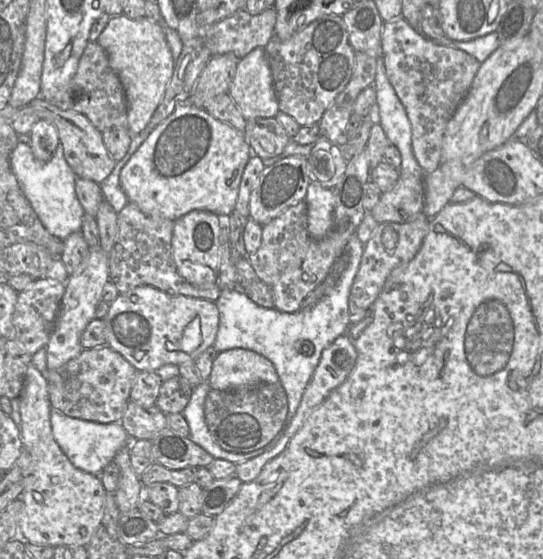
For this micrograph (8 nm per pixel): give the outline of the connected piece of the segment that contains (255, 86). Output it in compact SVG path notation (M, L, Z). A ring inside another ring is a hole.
M264 47L239 59L228 95L244 119L271 118L279 113L272 72Z

